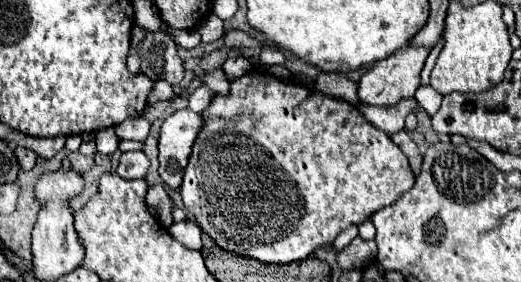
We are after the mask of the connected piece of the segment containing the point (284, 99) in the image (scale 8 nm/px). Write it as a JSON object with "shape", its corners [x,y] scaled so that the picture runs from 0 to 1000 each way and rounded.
{"shape":[[[530,270],[522,284],[530,284],[530,326],[514,355],[514,397],[464,390],[453,418],[399,418],[399,404],[388,404],[395,426],[372,496],[345,688],[384,809],[422,879],[514,936],[557,936],[591,915],[622,865],[637,865],[653,816],[691,794],[722,745],[756,723],[768,688],[795,660],[798,631],[775,539],[672,362],[591,319],[560,284]]]}

